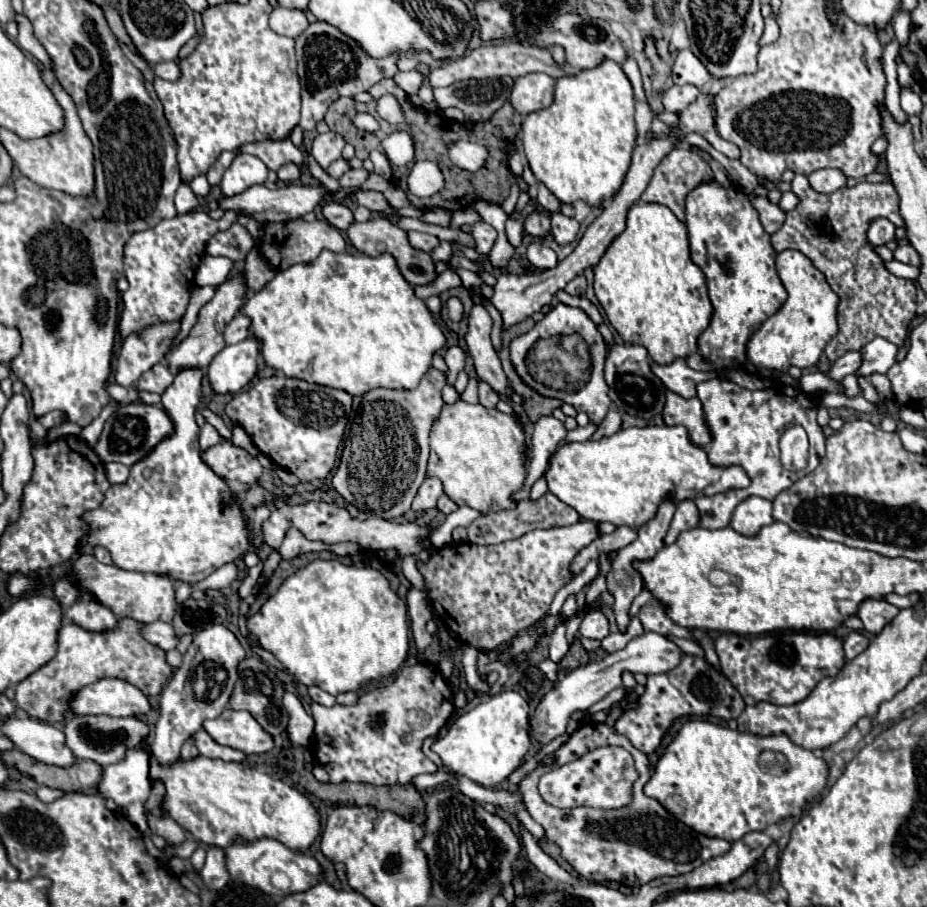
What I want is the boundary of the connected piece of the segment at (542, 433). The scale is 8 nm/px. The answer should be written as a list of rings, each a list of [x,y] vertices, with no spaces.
[[[541,417],[535,423],[535,431],[531,437],[531,463],[529,463],[529,475],[525,479],[525,487],[515,495],[517,501],[527,499],[531,485],[545,473],[545,467],[549,463],[549,457],[557,451],[561,441],[565,439],[567,429],[561,421],[555,417]]]

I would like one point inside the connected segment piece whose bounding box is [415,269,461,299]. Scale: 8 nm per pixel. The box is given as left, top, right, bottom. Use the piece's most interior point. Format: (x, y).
(448, 279)

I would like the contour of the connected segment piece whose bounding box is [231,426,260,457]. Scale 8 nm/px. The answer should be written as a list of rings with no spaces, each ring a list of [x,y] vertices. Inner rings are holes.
[[[235,426],[232,429],[231,442],[236,446],[245,449],[250,455],[253,455],[254,457],[260,453],[259,449],[257,449],[255,444],[251,441],[249,435],[247,435],[245,430],[240,426]]]

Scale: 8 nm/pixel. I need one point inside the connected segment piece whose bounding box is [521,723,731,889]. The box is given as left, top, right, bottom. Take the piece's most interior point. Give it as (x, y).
(634, 845)

